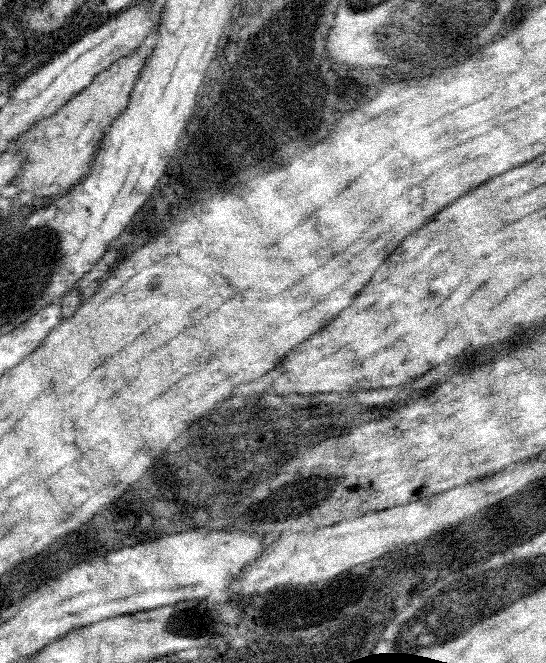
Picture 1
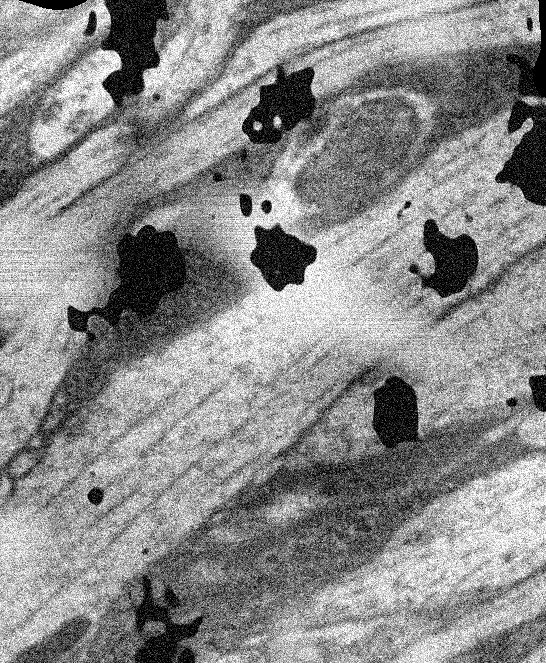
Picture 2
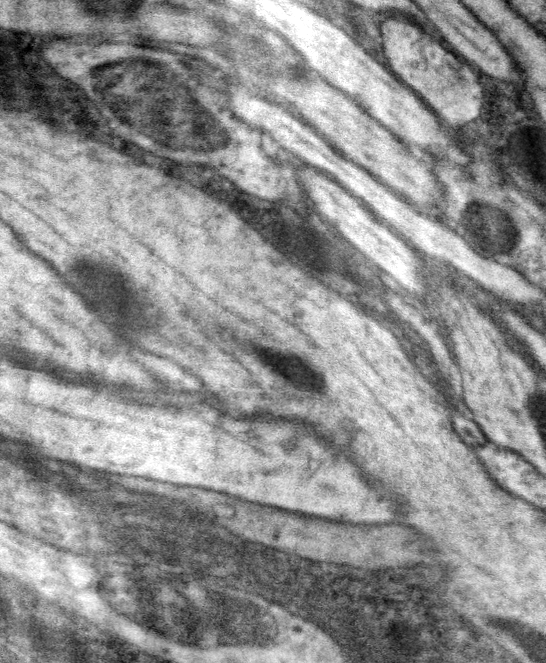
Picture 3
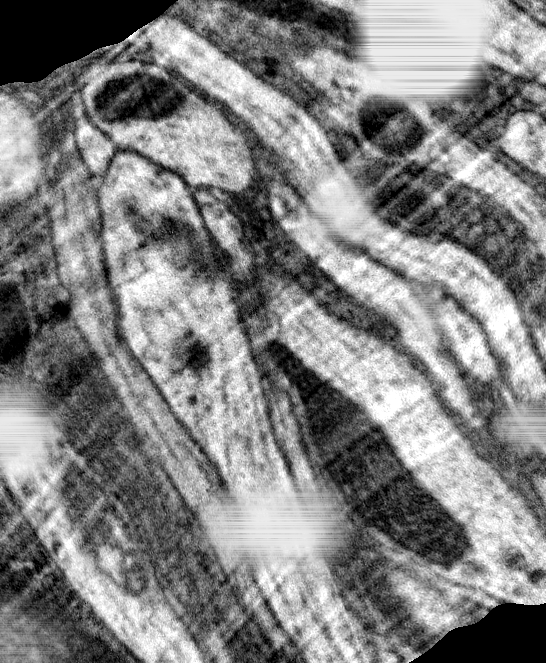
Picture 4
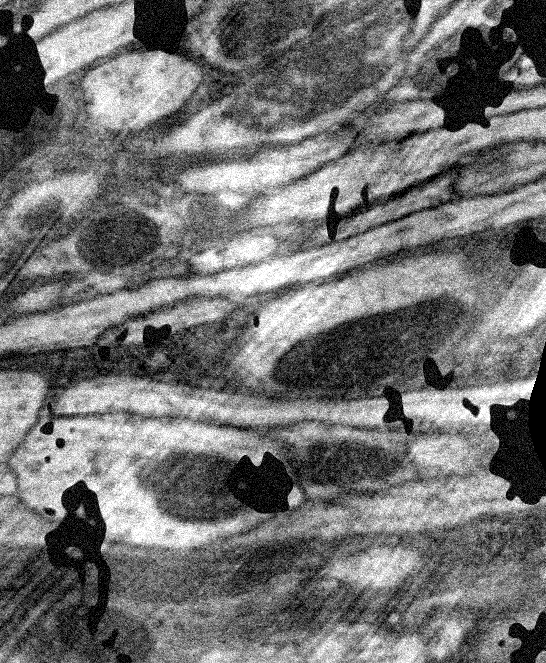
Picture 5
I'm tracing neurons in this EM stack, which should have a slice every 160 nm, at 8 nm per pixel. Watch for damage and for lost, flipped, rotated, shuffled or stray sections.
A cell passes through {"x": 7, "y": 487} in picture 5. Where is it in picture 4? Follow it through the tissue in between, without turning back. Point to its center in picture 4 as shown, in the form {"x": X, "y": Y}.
{"x": 96, "y": 150}

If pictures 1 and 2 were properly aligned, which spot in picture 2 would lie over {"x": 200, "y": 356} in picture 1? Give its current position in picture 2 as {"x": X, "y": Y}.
{"x": 145, "y": 515}

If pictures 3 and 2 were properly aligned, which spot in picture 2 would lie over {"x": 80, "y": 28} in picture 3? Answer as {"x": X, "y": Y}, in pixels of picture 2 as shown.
{"x": 431, "y": 55}

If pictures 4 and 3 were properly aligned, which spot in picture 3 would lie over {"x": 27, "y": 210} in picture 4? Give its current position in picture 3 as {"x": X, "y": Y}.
{"x": 503, "y": 589}

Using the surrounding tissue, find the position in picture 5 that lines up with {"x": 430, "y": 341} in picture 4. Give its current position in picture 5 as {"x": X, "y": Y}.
{"x": 255, "y": 269}

